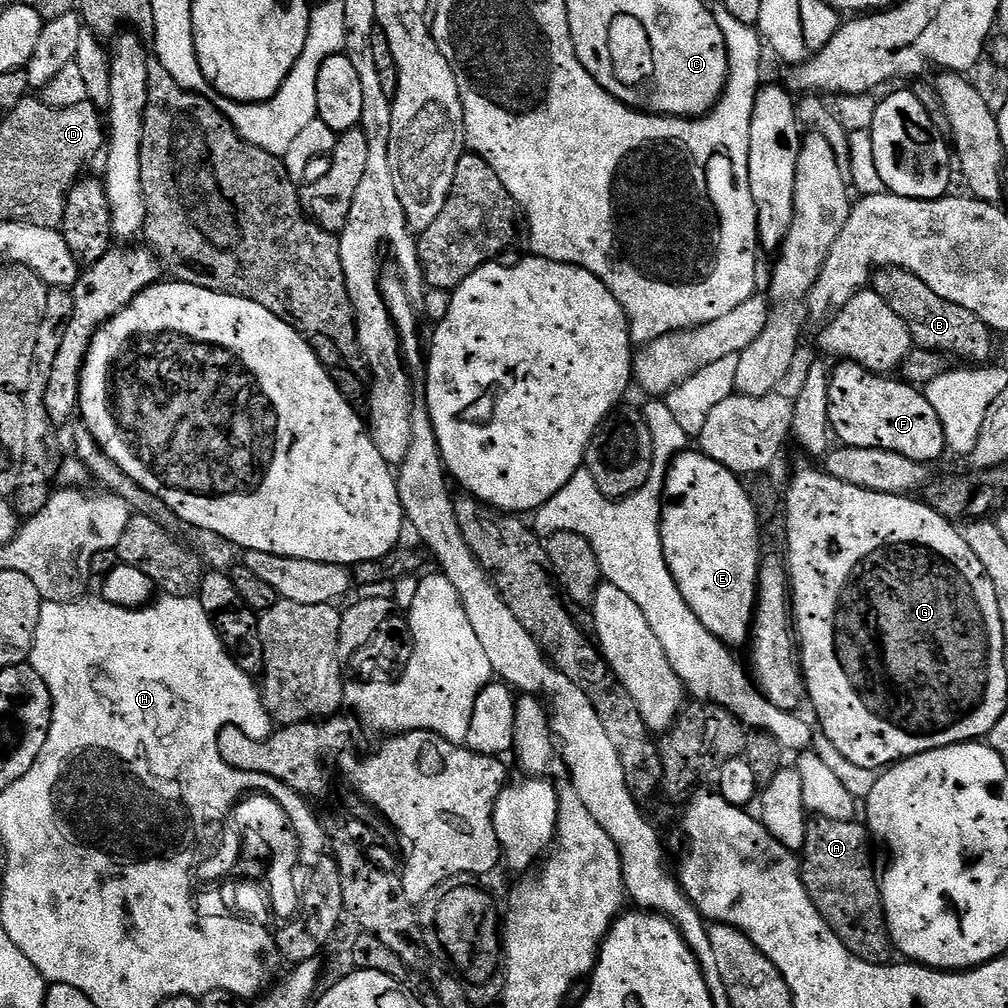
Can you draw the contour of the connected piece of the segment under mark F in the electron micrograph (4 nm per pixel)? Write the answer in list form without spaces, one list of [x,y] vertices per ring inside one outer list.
[[[840,362],[837,363],[837,368],[833,367],[831,369],[830,375],[828,377],[828,427],[836,436],[840,439],[839,443],[841,445],[847,446],[849,448],[869,448],[870,450],[890,450],[894,454],[902,454],[906,458],[910,458],[916,464],[926,464],[931,465],[932,460],[936,460],[940,455],[945,455],[946,445],[944,443],[944,431],[942,430],[942,422],[938,422],[938,414],[934,414],[934,406],[932,405],[931,399],[927,395],[924,396],[919,387],[913,386],[903,379],[893,378],[888,374],[881,374],[878,372],[871,372],[869,368],[865,368],[863,364],[854,364],[851,362]]]

